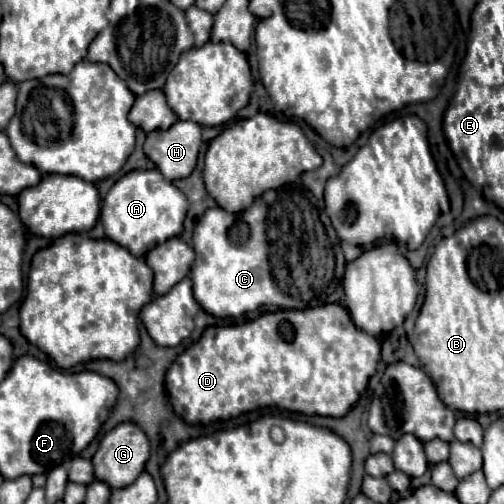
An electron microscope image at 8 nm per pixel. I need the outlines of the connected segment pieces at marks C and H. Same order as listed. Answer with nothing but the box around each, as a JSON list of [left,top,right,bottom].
[[191,185,345,317],[143,119,202,181]]

